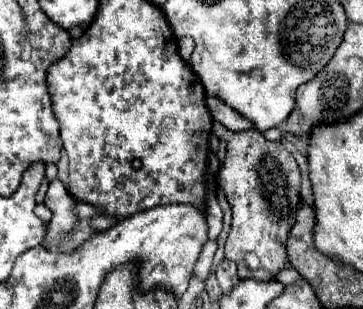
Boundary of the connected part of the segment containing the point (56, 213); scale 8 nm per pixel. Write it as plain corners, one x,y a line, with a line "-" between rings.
55,178
49,182
49,190
45,196
45,206
53,212
53,218
49,222
51,226
51,238
67,238
73,226
79,218
95,218
101,216
101,208
91,206
89,202
77,202
73,196
69,196
65,184

